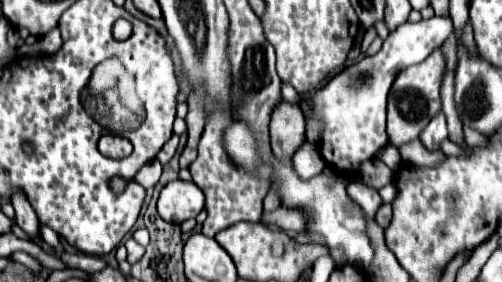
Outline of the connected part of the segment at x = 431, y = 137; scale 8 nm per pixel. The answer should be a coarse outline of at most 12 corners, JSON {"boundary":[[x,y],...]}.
{"boundary":[[439,113],[421,133],[429,151],[439,151],[449,137],[445,115]]}

